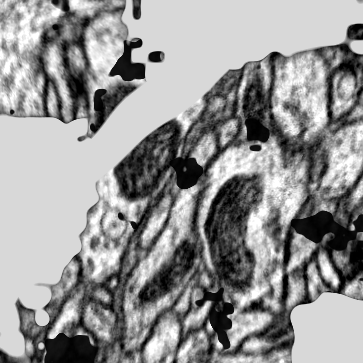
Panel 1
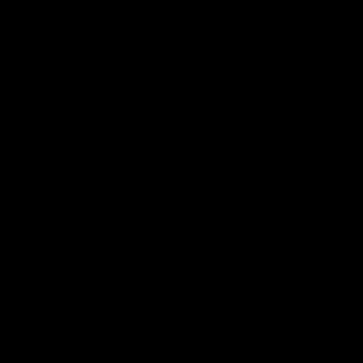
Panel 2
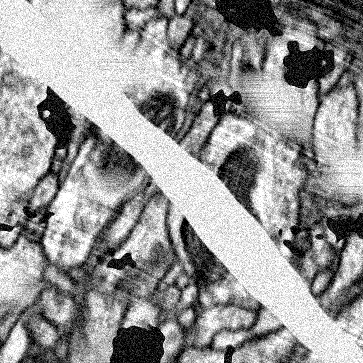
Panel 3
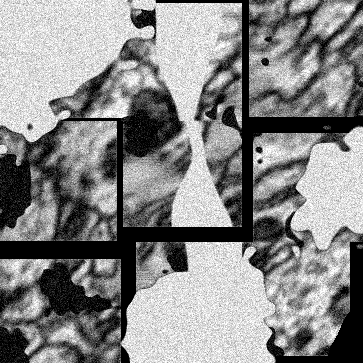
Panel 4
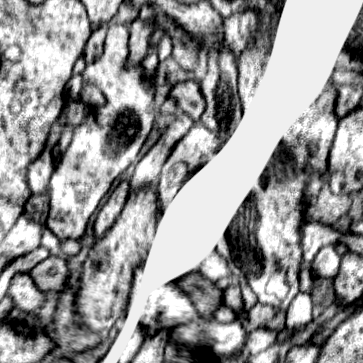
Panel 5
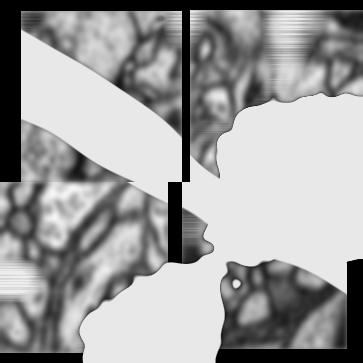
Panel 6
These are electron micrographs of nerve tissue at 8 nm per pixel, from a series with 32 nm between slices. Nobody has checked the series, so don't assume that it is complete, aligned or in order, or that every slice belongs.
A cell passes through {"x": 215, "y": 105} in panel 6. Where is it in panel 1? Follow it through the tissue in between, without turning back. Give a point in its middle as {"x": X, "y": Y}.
{"x": 228, "y": 133}

